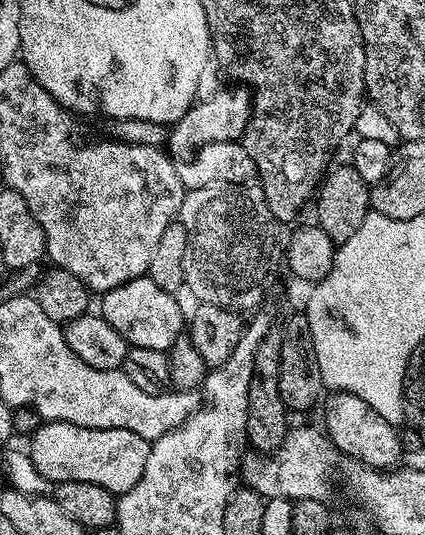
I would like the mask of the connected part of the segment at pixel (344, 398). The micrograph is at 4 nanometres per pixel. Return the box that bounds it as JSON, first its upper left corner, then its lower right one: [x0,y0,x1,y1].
[323,392,401,470]

